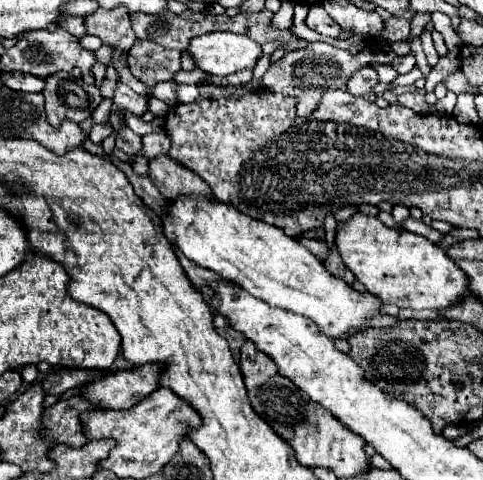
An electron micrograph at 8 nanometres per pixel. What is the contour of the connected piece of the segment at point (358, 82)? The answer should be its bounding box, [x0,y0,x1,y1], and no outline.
[346,66,378,96]

